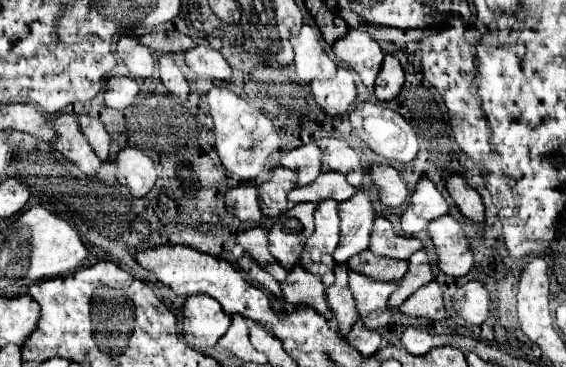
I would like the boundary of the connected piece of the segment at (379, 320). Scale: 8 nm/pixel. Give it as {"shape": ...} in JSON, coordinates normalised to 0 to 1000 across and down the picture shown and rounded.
{"shape":[[[618,738],[618,787],[629,809],[633,858],[650,896],[678,896],[689,886],[686,815],[703,777],[703,766],[664,766],[650,749]]]}

